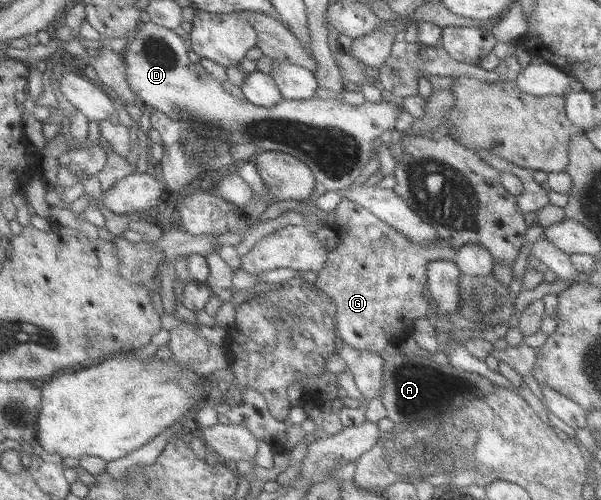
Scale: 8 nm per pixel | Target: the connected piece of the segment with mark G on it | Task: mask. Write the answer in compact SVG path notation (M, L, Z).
M344 197L336 205L333 217L335 220L331 225L339 235L339 243L334 250L327 252L326 262L317 272L318 278L313 285L335 304L335 333L336 337L339 337L339 343L355 351L379 354L395 337L403 337L405 327L413 327L413 323L421 317L428 318L432 315L431 307L423 293L428 285L428 263L440 259L452 261L457 249L445 240L439 240L426 248L413 243L370 211Z

